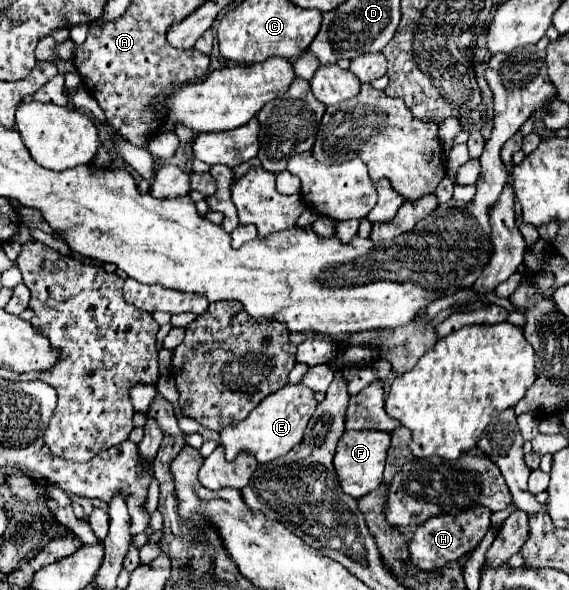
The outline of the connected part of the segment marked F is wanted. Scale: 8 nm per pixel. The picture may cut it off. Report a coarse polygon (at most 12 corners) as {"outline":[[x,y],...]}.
{"outline":[[347,430],[333,466],[345,494],[381,484],[391,434]]}

